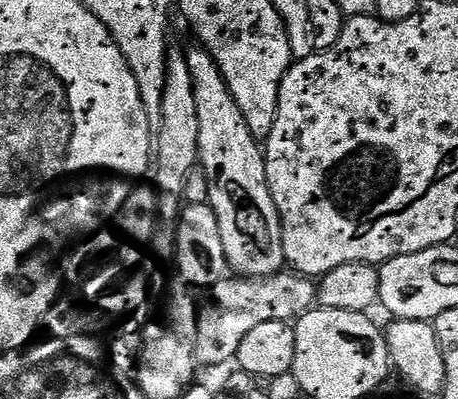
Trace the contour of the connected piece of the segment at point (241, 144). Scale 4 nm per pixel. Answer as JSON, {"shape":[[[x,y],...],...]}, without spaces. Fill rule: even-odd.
{"shape":[[[203,46],[195,47],[196,48],[192,49],[189,47],[186,55],[188,57],[188,65],[190,66],[190,74],[194,78],[194,102],[198,106],[198,150],[200,151],[198,164],[201,169],[205,168],[205,170],[208,171],[208,196],[206,196],[206,203],[212,207],[214,214],[218,218],[218,228],[222,230],[222,246],[226,250],[229,269],[244,278],[275,276],[286,264],[284,258],[284,223],[280,221],[280,211],[274,202],[274,198],[270,194],[270,186],[266,178],[265,149],[262,147],[261,141],[250,130],[250,126],[242,114],[242,110],[238,110],[238,102],[234,102],[234,94],[230,94],[226,78],[222,74],[220,67],[214,62],[214,58]]]}

